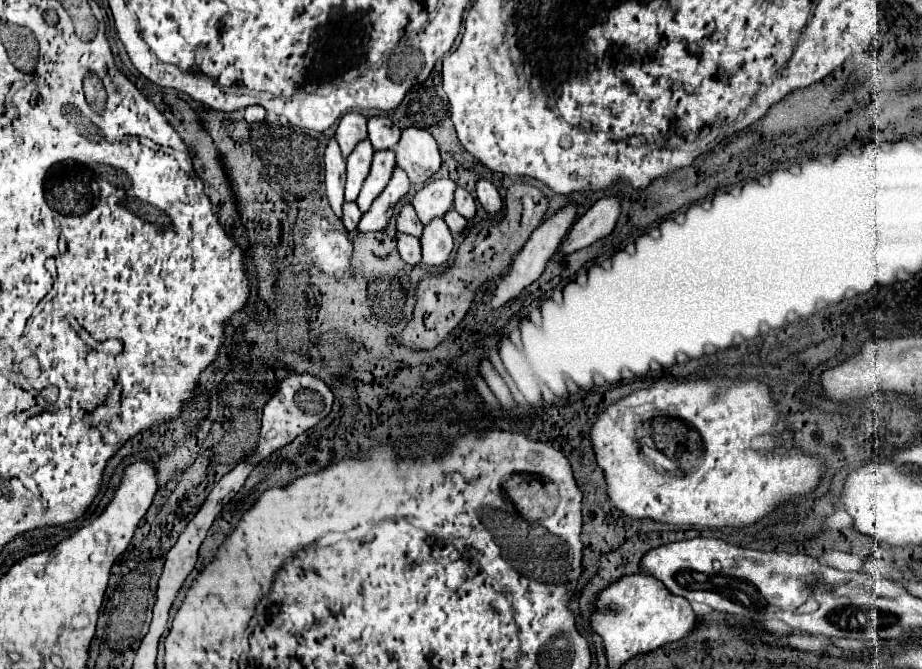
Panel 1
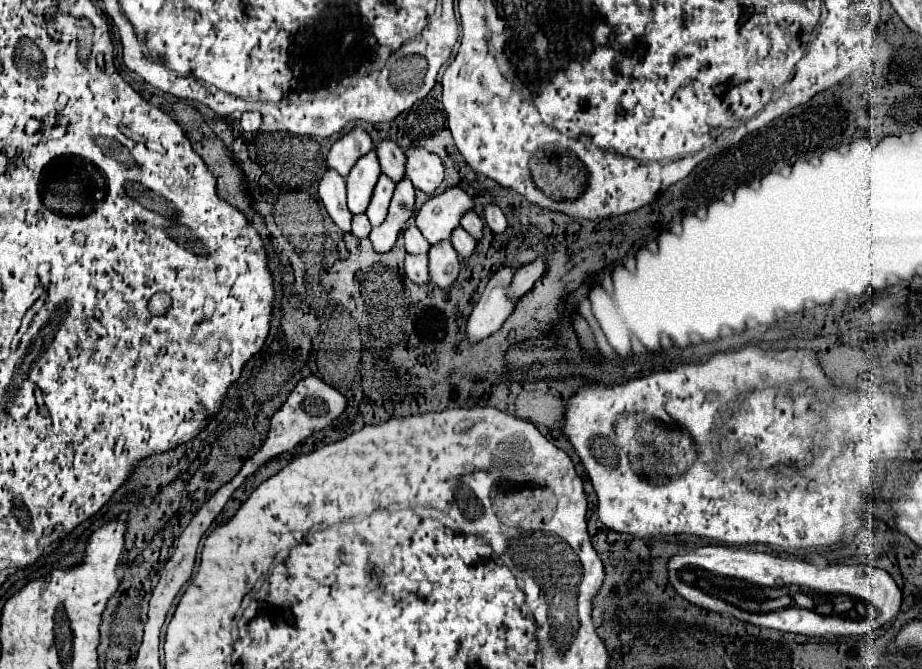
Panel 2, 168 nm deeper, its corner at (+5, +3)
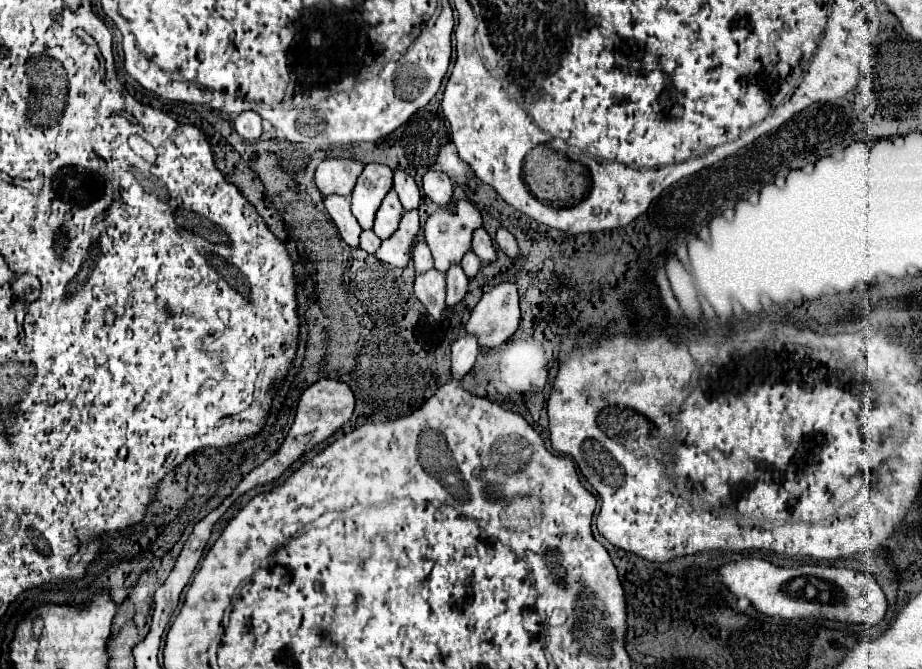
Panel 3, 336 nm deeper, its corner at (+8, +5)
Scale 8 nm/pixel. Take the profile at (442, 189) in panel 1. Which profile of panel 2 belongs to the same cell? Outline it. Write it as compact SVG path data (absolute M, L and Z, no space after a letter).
M459 186L447 188L443 194L435 194L423 202L415 212L415 224L429 244L449 240L449 232L459 226L461 212L473 208L473 200Z

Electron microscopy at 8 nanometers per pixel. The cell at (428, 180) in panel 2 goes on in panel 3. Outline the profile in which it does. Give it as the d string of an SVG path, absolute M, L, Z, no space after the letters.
M428 172L422 180L422 188L426 192L426 196L436 202L438 206L444 206L444 208L450 208L454 202L452 194L454 194L454 186L452 186L452 180L442 174L442 172Z

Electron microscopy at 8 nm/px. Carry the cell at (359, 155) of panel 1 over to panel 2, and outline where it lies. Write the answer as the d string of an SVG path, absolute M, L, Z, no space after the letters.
M373 150L355 162L347 174L347 206L351 214L365 212L365 204L369 204L369 196L373 192L373 184L377 184L379 174L381 168Z

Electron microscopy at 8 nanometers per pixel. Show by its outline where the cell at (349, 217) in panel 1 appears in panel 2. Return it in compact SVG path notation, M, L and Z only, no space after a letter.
M355 214L353 216L353 220L351 220L351 232L355 236L365 238L369 234L369 228L371 228L371 224L369 224L369 220L367 220L365 214Z

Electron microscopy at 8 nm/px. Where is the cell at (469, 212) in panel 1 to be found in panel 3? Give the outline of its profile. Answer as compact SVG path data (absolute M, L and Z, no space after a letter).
M478 228L478 230L474 232L472 250L474 250L474 254L476 254L484 264L496 262L496 248L494 248L492 238L488 236L488 232L486 232L484 228Z

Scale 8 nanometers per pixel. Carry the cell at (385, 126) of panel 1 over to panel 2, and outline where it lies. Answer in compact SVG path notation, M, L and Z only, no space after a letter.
M389 138L387 140L379 140L375 144L375 152L377 152L377 158L379 158L381 170L385 174L389 174L389 178L393 178L397 182L397 180L401 180L401 176L405 176L405 170L403 170L405 154L397 146L395 140L389 140Z

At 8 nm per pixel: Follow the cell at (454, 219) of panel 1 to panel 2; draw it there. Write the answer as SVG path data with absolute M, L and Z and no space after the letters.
M457 226L453 232L451 232L451 244L453 244L453 248L463 256L463 258L467 258L467 256L471 256L471 252L473 252L473 248L475 248L475 238L463 228L463 226Z

